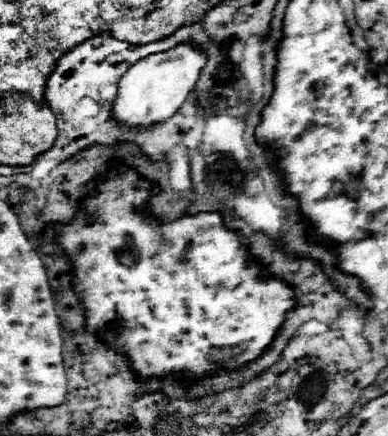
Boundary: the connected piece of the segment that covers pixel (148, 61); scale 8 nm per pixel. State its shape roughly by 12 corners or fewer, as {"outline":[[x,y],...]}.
{"outline":[[190,41],[124,73],[114,117],[138,127],[170,119],[208,53]]}

